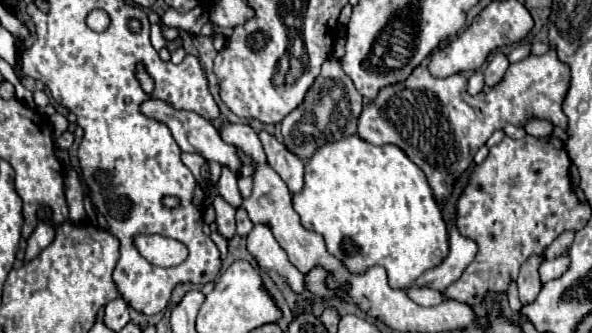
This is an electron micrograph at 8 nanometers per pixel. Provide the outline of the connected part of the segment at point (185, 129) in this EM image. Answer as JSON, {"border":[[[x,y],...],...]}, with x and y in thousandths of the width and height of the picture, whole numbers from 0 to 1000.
{"border":[[[252,300],[252,306],[245,306],[245,312],[238,318],[238,330],[242,330],[248,348],[265,354],[269,366],[279,366],[279,372],[289,384],[292,414],[299,420],[299,432],[306,438],[309,456],[329,456],[329,462],[343,468],[346,480],[363,480],[363,486],[370,486],[373,498],[383,498],[383,505],[404,535],[404,517],[407,517],[407,498],[410,498],[410,492],[407,492],[404,462],[400,462],[400,444],[390,438],[390,432],[383,432],[383,426],[377,426],[370,390],[367,390],[353,360],[340,354],[340,348],[329,342],[329,336],[299,336],[299,330],[292,330],[282,306],[272,306],[272,300]]]}

